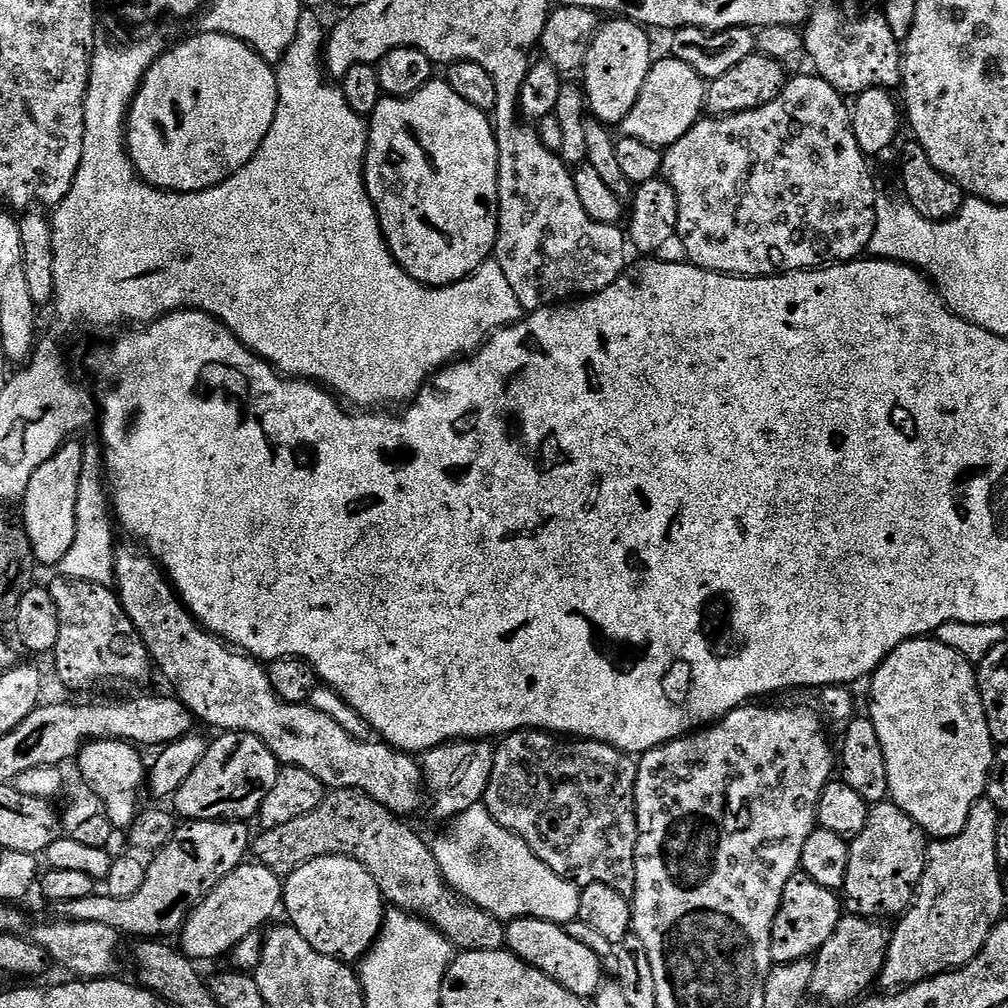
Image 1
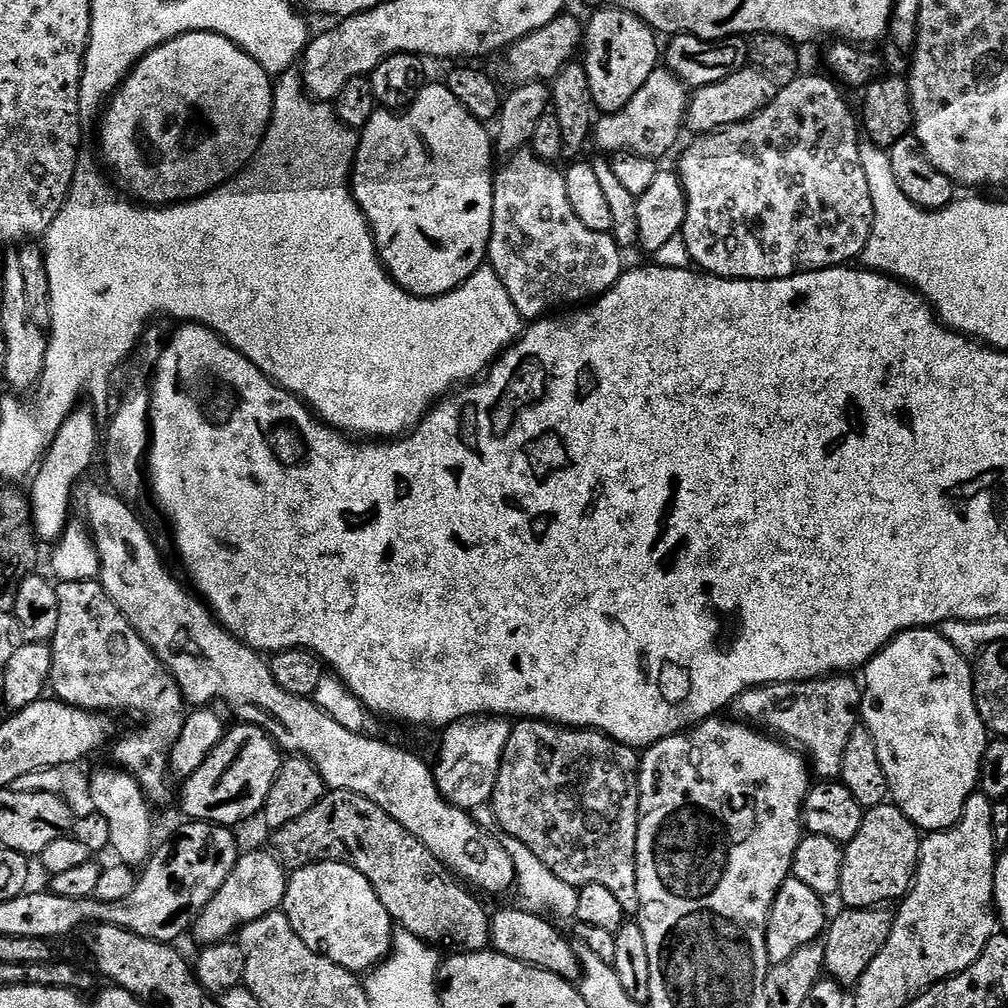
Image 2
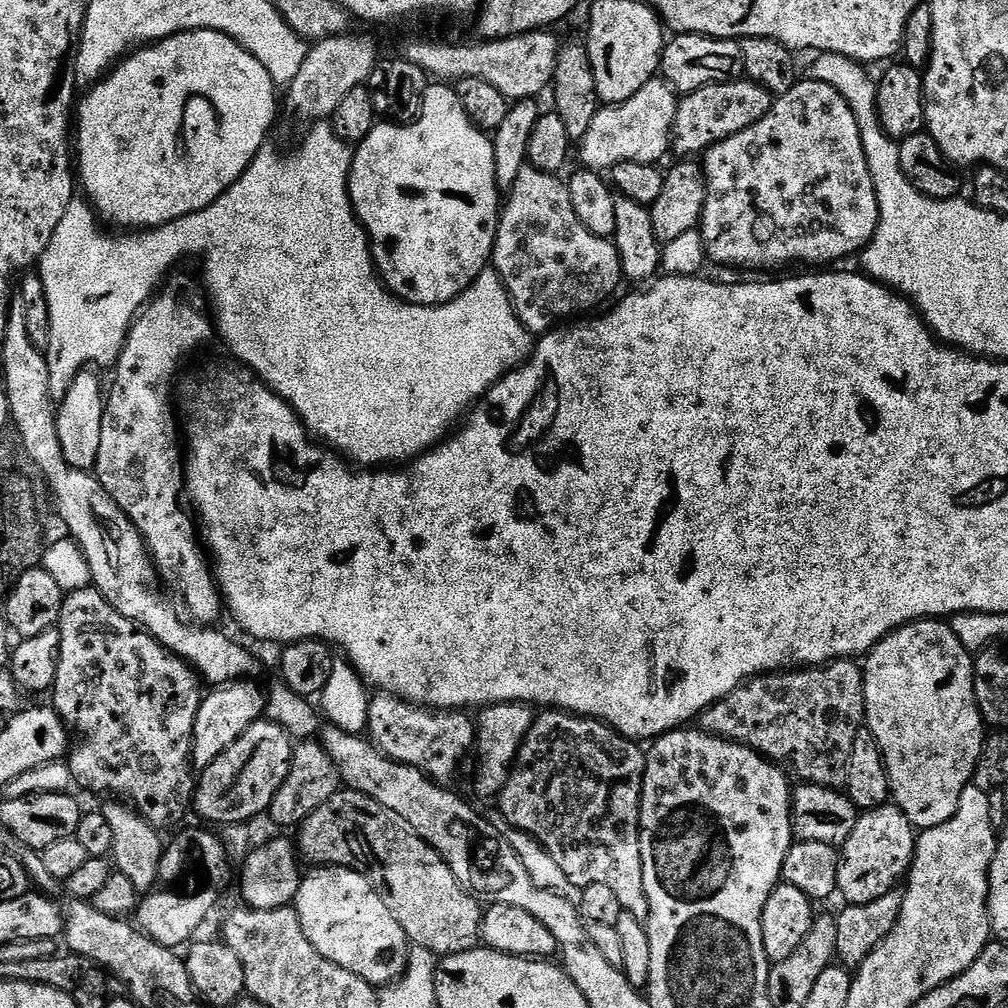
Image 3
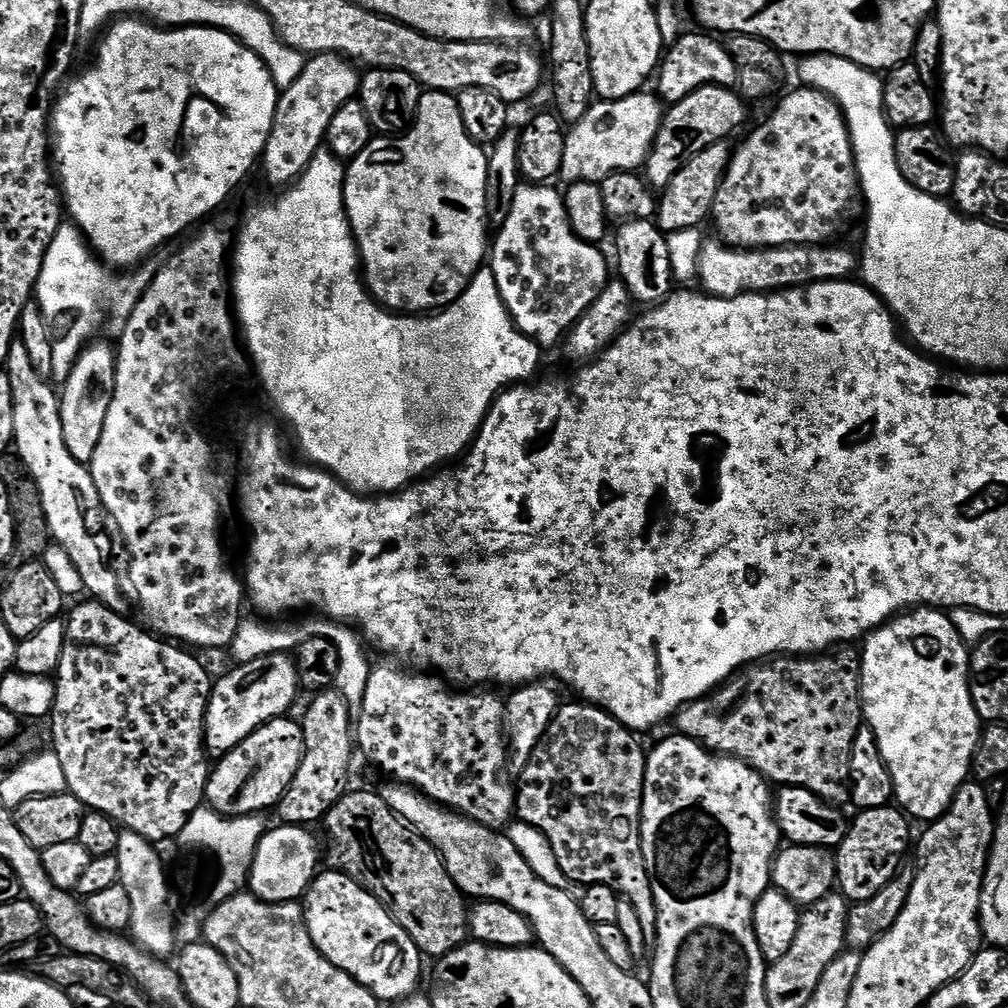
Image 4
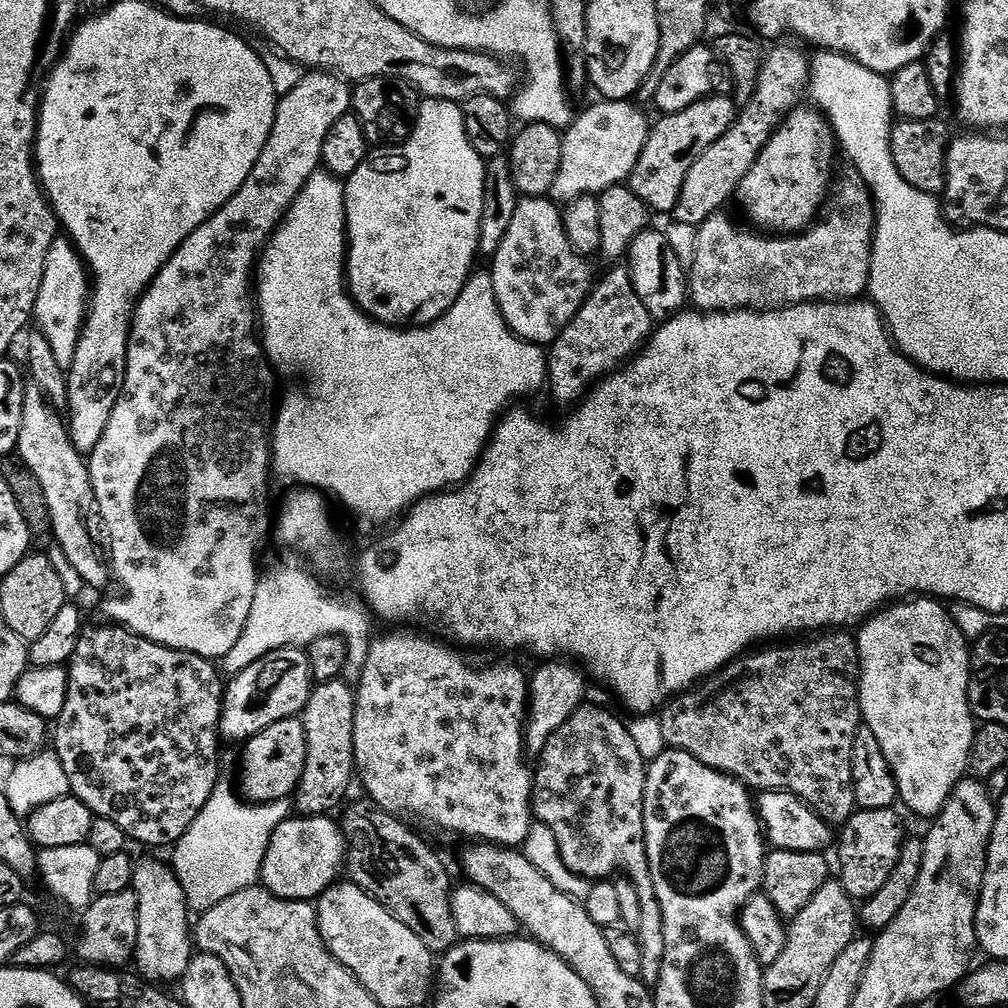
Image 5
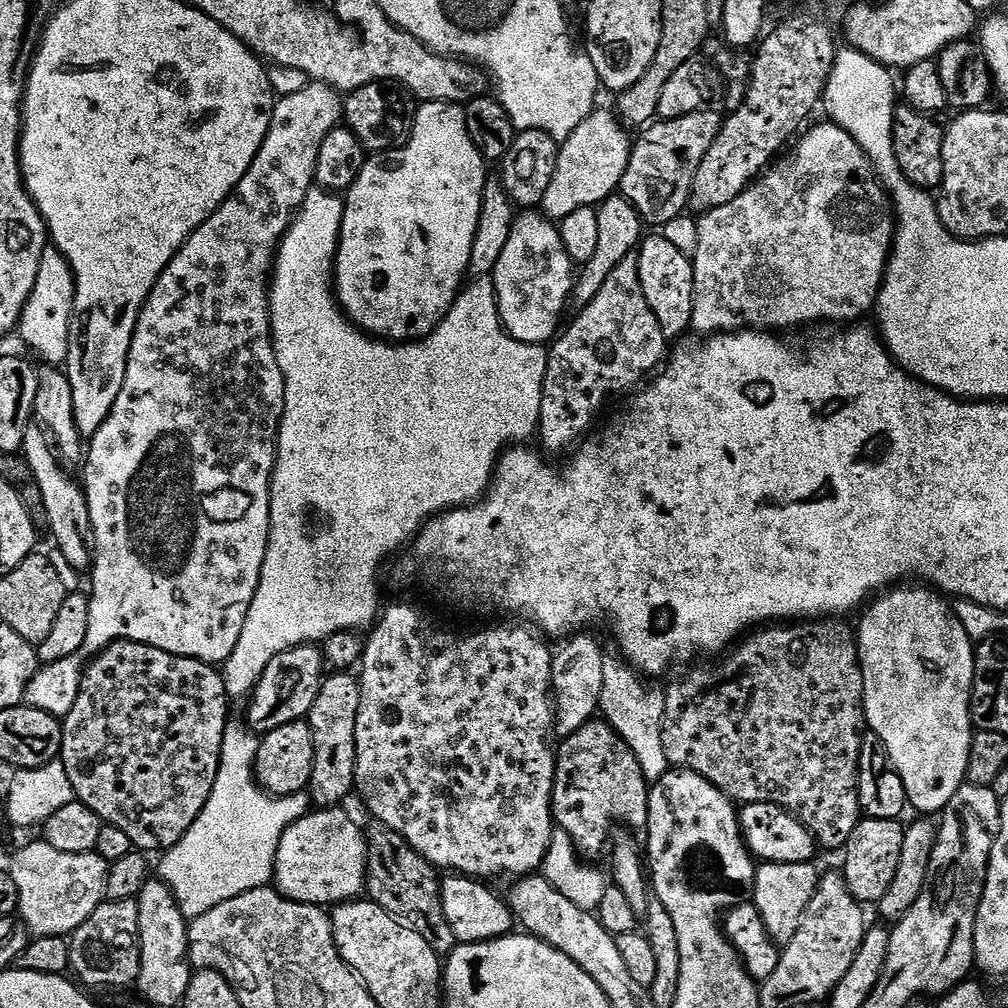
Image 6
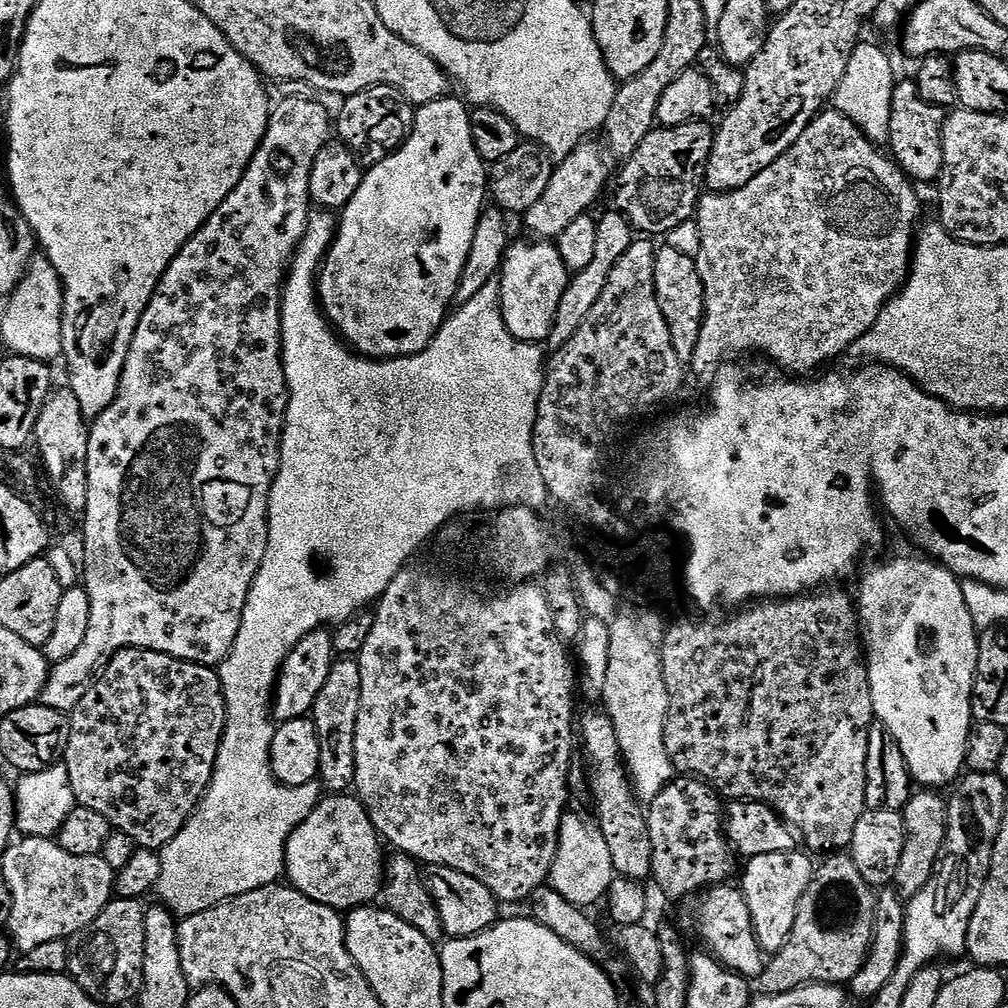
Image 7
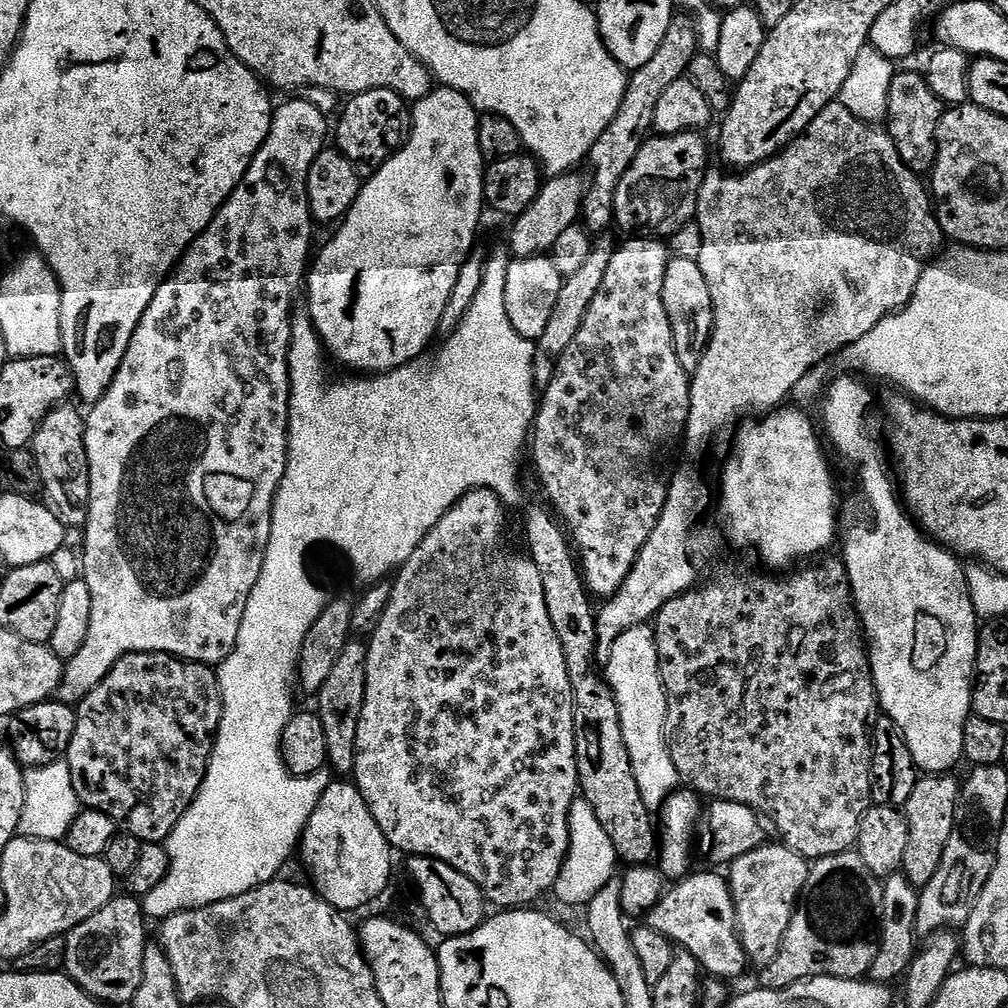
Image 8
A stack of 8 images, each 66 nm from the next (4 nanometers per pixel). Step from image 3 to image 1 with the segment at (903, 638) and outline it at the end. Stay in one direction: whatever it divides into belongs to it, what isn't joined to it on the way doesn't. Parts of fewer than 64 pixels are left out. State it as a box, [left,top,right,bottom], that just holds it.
[867,638,997,838]

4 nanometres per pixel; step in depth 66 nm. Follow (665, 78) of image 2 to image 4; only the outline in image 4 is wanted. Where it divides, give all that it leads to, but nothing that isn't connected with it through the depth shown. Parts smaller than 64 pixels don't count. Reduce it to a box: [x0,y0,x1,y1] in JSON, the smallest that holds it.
[559,90,666,184]

